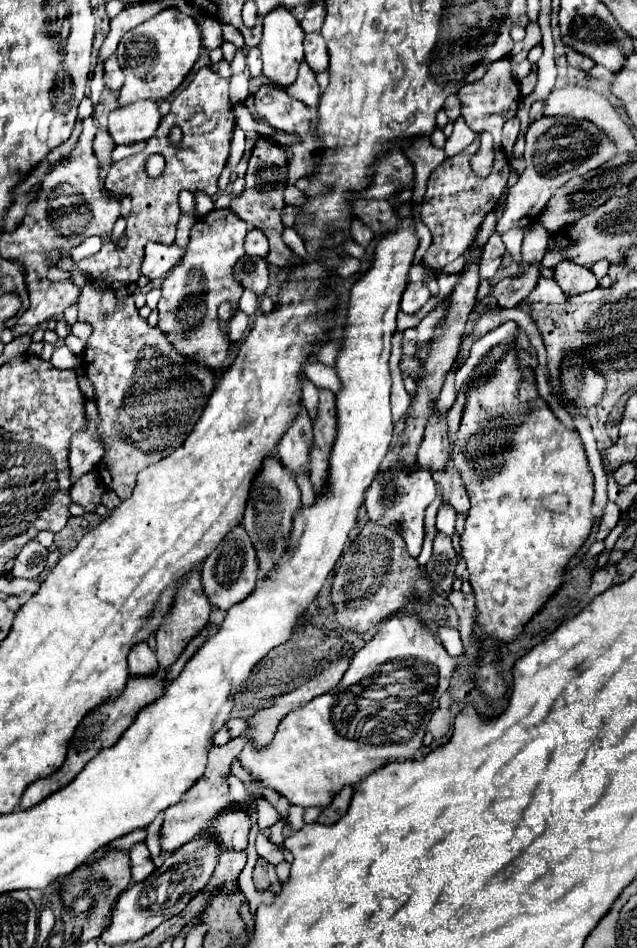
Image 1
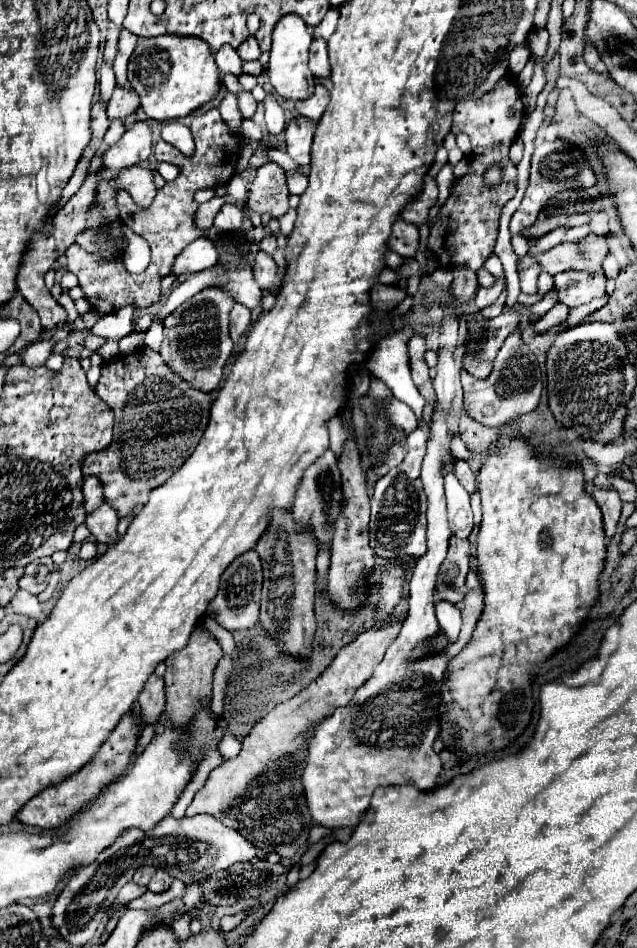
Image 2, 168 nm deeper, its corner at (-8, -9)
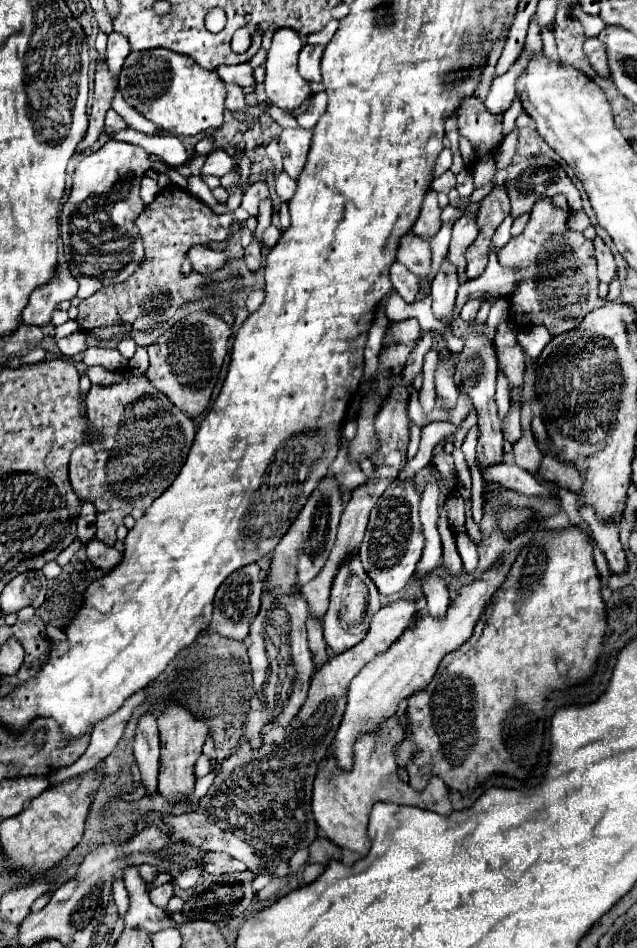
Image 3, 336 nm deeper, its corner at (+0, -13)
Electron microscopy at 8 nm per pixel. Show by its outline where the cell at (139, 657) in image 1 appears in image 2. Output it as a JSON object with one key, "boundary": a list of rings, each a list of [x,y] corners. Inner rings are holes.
{"boundary":[[[152,674],[152,678],[146,682],[140,698],[140,716],[144,724],[156,724],[164,712],[164,704],[166,704],[166,696],[164,696],[164,680],[156,678]]]}

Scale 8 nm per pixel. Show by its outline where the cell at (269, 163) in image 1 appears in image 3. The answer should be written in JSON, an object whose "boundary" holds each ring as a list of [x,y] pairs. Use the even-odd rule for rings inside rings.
{"boundary":[[[254,182],[254,184],[250,184],[248,188],[246,188],[246,192],[244,192],[244,196],[242,196],[242,208],[244,210],[254,210],[254,208],[258,208],[258,204],[262,202],[262,200],[268,200],[270,198],[270,188],[268,188],[268,184],[266,182]]]}

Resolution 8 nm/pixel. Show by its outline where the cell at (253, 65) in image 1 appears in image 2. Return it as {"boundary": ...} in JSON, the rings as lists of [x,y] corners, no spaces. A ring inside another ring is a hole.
{"boundary":[[[268,94],[268,98],[264,100],[264,106],[266,106],[266,120],[272,122],[272,124],[268,124],[268,126],[270,126],[270,132],[272,132],[272,134],[280,134],[280,132],[284,130],[282,108],[278,106],[276,98],[272,98],[272,94]]]}

